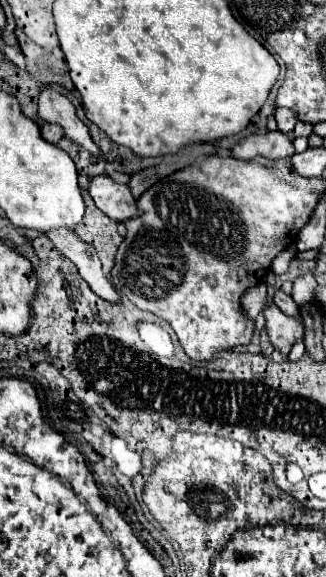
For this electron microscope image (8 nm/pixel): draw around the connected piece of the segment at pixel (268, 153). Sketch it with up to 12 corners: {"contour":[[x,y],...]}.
{"contour":[[254,133],[230,153],[236,159],[284,159],[294,145],[284,133]]}

